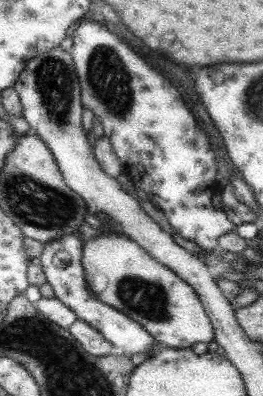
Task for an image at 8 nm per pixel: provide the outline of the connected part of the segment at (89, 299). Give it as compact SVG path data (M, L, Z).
M75 232L54 238L46 243L44 252L40 256L47 283L54 289L55 297L76 313L78 319L95 328L120 354L130 356L149 351L156 344L155 338L144 330L141 324L123 312L104 304L91 288L87 287L85 268L82 264L83 241L78 235L78 232Z

